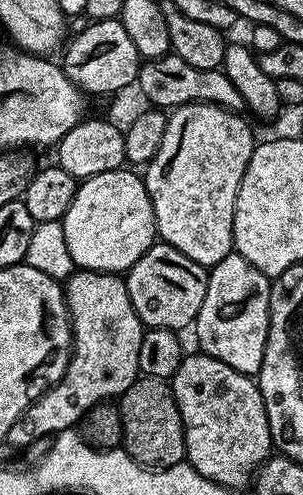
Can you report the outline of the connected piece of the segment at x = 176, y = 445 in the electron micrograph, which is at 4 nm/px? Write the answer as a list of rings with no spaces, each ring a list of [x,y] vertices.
[[[150,375],[138,376],[120,396],[119,406],[123,421],[122,448],[137,464],[150,470],[165,470],[184,462],[185,426],[168,380]]]

